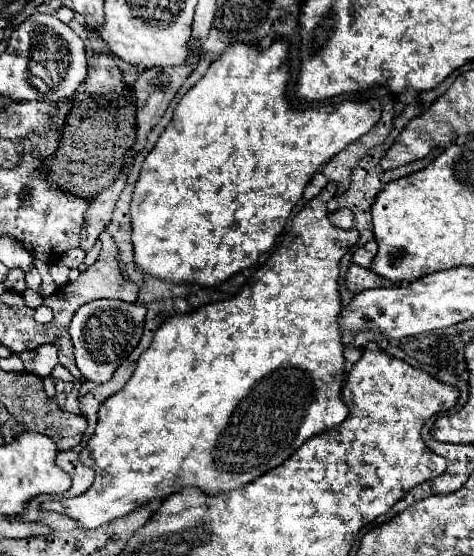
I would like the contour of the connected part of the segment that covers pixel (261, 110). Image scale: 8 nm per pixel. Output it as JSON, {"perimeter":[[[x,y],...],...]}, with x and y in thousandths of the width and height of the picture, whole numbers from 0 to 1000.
{"perimeter":[[[584,72],[584,79],[572,79],[568,86],[559,86],[559,94],[551,94],[551,86],[534,86],[534,79],[492,79],[475,86],[475,94],[441,119],[437,133],[378,180],[361,223],[348,230],[331,263],[306,284],[293,327],[285,331],[285,345],[281,345],[276,432],[285,446],[285,471],[302,489],[361,507],[420,507],[428,514],[454,514],[475,507],[483,496],[538,478],[546,460],[576,446],[580,428],[597,417],[622,371],[639,356],[643,335],[656,327],[660,313],[677,302],[677,295],[686,295],[728,263],[736,263],[741,255],[774,241],[804,209],[800,180],[795,180],[795,191],[787,187],[787,180],[770,180],[770,183],[728,180],[724,187],[690,191],[690,194],[627,194],[605,180],[605,147],[610,147],[610,76],[605,72]]]}

